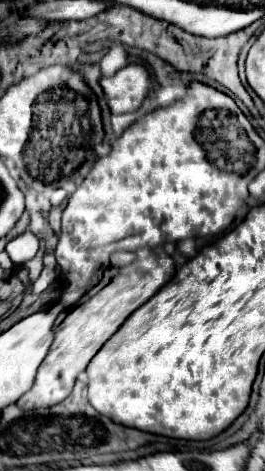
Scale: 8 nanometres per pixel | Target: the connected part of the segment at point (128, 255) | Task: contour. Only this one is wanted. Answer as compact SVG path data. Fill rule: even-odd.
M115 252L115 254L111 256L111 266L115 266L115 268L123 268L123 266L131 264L135 258L137 258L135 252Z

